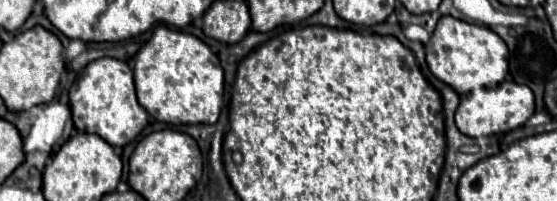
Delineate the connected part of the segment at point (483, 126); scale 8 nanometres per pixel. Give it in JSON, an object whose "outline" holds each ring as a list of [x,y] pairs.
{"outline":[[[504,81],[494,89],[482,89],[464,95],[455,114],[455,123],[456,127],[468,137],[500,135],[524,125],[532,113],[534,113],[534,93],[526,85]]]}

